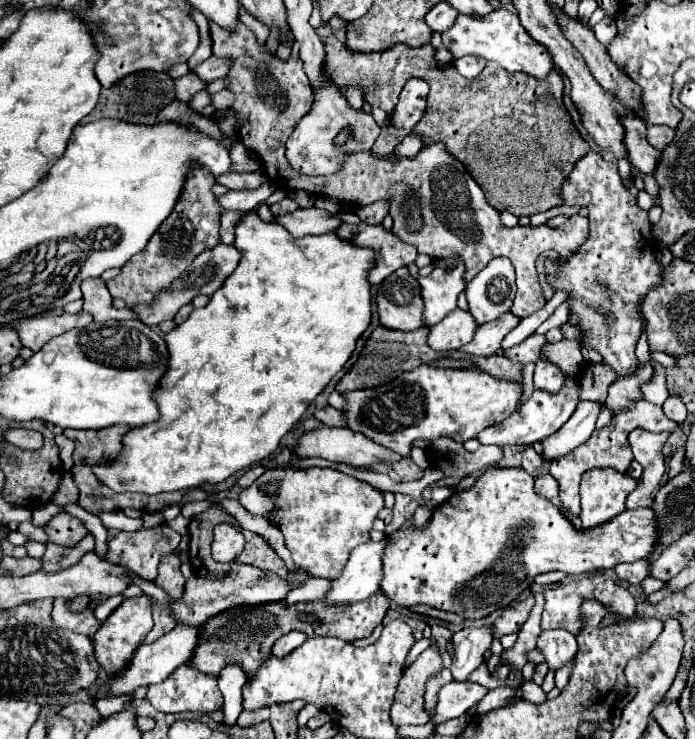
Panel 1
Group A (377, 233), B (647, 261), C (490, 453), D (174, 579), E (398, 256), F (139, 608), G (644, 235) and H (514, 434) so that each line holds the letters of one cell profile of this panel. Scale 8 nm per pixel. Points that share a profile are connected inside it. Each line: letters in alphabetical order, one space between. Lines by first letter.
A E
B G
C
D
F
H

